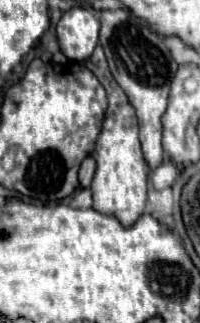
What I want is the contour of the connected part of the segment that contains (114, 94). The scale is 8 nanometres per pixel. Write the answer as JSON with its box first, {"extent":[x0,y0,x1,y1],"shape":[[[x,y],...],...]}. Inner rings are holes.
{"extent":[85,46,147,226],"shape":[[[101,46],[95,48],[93,56],[87,58],[85,66],[97,76],[97,80],[105,88],[107,100],[109,100],[109,106],[107,106],[107,112],[103,118],[103,128],[97,138],[95,150],[91,154],[97,162],[97,170],[95,170],[95,176],[91,182],[93,208],[101,214],[117,216],[121,220],[121,224],[131,226],[137,220],[137,216],[141,216],[145,212],[145,204],[147,204],[147,164],[141,154],[135,108],[127,100],[121,86],[113,80]]]}

